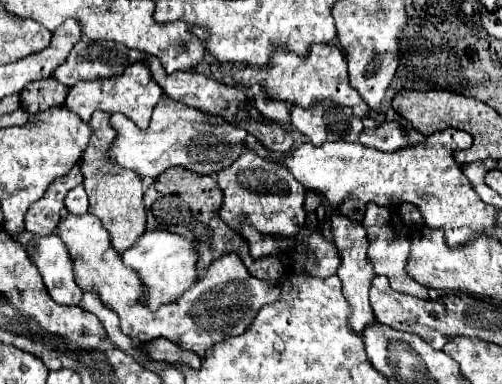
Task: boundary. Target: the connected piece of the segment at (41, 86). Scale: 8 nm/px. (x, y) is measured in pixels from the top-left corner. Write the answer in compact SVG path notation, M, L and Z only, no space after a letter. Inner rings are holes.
M53 78L37 80L21 92L21 110L27 114L37 114L51 106L63 106L67 90L67 86L55 82Z

